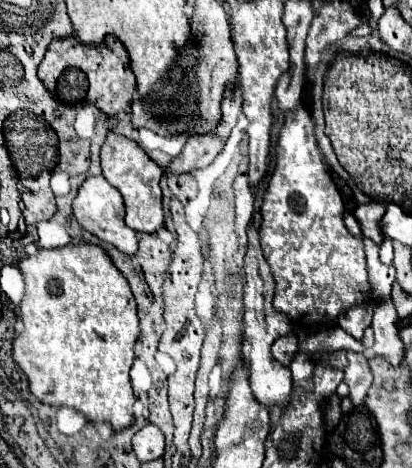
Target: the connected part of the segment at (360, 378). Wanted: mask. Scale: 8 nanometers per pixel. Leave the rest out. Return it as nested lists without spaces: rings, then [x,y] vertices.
[[[347,351],[347,359],[343,380],[348,385],[352,405],[360,405],[371,387],[373,376],[363,354]]]

